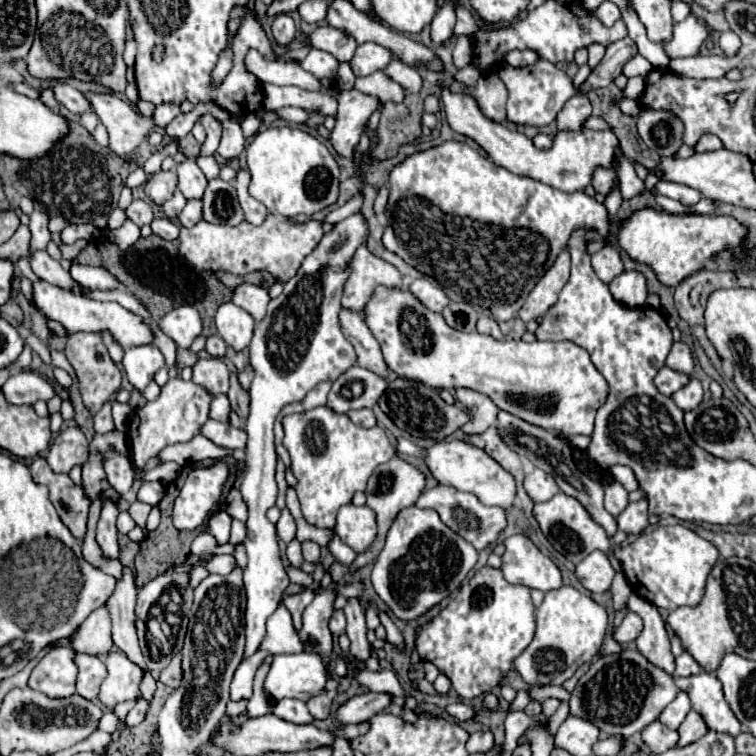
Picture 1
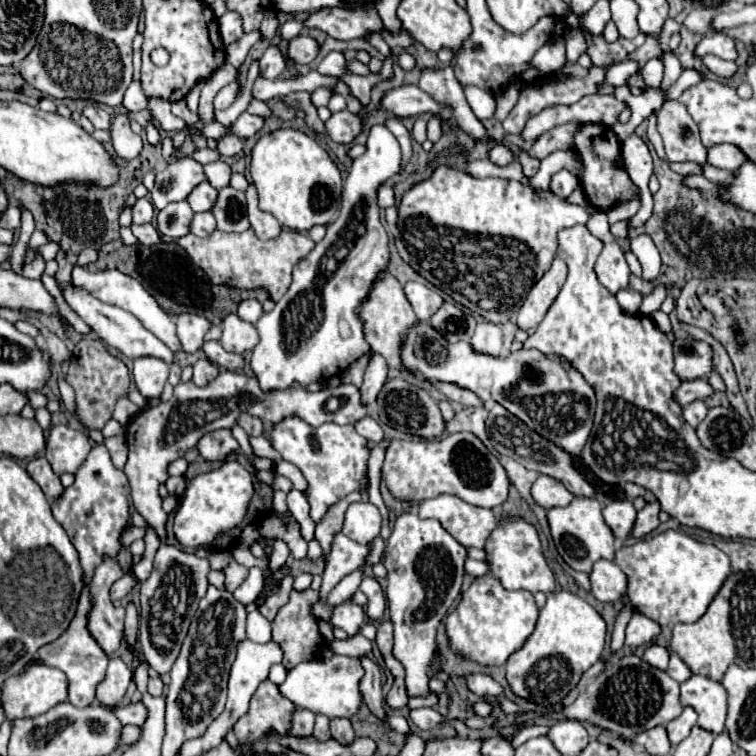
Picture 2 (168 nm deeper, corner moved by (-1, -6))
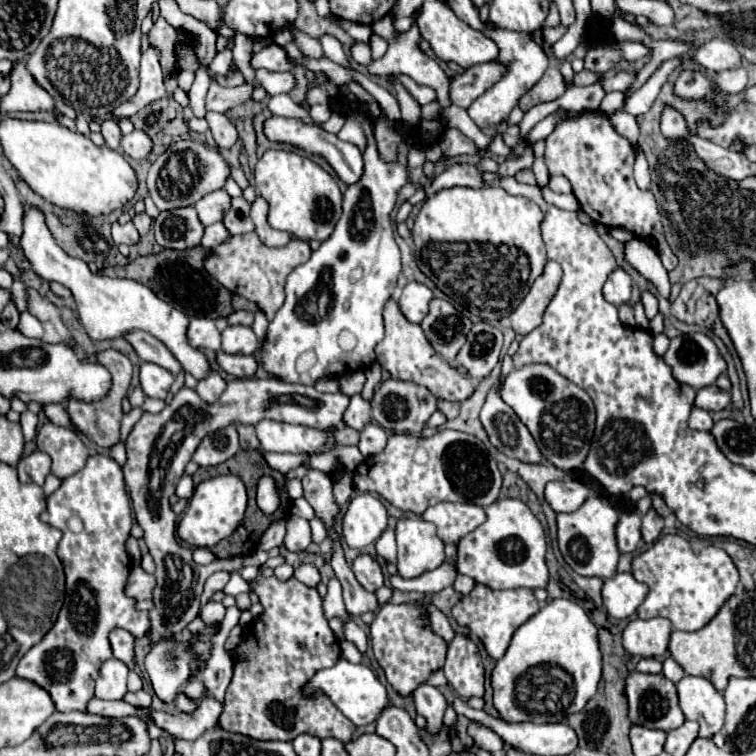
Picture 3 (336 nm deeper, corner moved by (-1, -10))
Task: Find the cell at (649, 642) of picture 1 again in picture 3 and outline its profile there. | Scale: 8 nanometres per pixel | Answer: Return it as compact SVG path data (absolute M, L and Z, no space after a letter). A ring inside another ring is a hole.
M641 659L639 663L637 663L637 671L639 673L661 673L661 661L657 661L657 659Z

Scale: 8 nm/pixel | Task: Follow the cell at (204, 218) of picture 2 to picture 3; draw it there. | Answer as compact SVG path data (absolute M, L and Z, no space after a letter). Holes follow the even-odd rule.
M215 223L215 225L205 227L205 235L203 235L201 245L207 249L213 249L213 247L225 243L229 237L231 237L231 233L227 231L227 227L223 223Z

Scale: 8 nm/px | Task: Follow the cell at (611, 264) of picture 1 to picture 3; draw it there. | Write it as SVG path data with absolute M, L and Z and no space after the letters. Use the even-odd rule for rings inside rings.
M617 267L603 285L603 297L613 305L627 303L631 299L631 277Z

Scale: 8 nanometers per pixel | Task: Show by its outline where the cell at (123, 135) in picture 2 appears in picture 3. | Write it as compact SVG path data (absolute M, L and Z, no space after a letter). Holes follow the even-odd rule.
M135 129L133 133L123 135L121 145L123 145L123 151L129 157L133 157L133 159L139 161L139 159L145 159L149 155L149 151L153 147L153 141L151 141L151 137L143 129Z

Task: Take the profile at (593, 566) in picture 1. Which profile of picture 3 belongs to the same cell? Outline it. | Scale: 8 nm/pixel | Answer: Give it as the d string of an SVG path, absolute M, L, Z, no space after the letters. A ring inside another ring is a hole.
M617 573L615 577L605 579L603 605L611 617L627 619L645 601L647 593L649 587L639 583L631 573Z

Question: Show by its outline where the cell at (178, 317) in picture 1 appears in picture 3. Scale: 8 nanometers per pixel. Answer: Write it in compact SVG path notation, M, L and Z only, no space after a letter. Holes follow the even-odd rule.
M205 317L191 319L187 335L189 335L189 343L197 349L217 351L221 347L221 333L217 331L213 319L205 319Z

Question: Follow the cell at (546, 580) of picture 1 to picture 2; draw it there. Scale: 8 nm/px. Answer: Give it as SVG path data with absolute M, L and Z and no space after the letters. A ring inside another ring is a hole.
M523 519L499 521L497 529L489 535L485 543L485 551L487 551L487 563L491 567L491 573L503 583L505 589L525 589L531 593L555 591L555 575L543 557L537 531L533 525L525 523Z

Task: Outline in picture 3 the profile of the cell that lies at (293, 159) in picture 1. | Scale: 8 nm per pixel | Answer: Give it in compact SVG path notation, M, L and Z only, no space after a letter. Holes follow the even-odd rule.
M271 149L255 167L255 189L269 203L269 223L303 241L325 241L341 217L341 191L335 179L307 157L291 151Z

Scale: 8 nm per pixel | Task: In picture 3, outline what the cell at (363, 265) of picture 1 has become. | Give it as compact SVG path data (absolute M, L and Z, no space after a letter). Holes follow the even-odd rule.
M393 299L387 301L385 313L383 313L383 323L385 323L385 339L375 347L375 353L377 353L377 361L381 363L381 367L387 369L393 379L413 381L417 385L423 385L435 397L447 399L447 401L463 401L475 391L477 381L467 377L461 369L443 361L439 357L439 353L431 347L431 343L425 339L423 329L405 319L405 315L399 311L397 301L393 301Z

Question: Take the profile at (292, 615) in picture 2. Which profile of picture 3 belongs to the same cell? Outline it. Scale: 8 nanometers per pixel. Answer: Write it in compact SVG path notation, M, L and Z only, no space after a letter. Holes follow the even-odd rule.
M275 575L265 579L257 577L255 589L259 602L263 607L263 613L257 621L251 621L245 627L245 639L237 647L237 657L233 659L233 677L225 691L223 701L223 719L219 719L219 725L231 733L249 735L253 739L261 741L293 741L301 733L315 735L319 739L339 739L343 743L349 743L355 731L355 725L327 699L325 693L317 691L313 695L305 695L303 687L305 683L323 667L331 667L341 659L341 649L335 633L331 631L327 617L323 613L323 601L317 589L311 589L297 581L295 577L287 581L279 581Z

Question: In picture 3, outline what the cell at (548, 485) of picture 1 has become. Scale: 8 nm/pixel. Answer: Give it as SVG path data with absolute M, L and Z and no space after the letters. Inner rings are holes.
M551 481L545 487L545 499L555 513L571 513L589 497L589 487L579 481Z

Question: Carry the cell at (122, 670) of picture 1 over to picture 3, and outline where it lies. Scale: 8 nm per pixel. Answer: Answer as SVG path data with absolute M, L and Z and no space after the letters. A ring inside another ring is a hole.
M115 657L107 659L101 667L97 685L95 685L95 697L97 699L121 699L127 693L127 665Z

